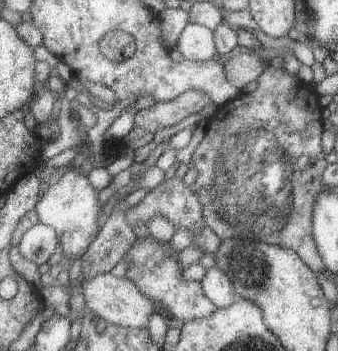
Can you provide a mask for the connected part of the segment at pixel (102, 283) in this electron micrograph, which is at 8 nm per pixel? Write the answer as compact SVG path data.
M105 272L89 277L89 281L85 281L82 285L86 308L93 314L105 319L108 324L117 325L119 327L129 327L131 329L143 329L149 325L149 317L157 304L137 289L137 285L133 285L133 281L129 281L128 277L119 278L111 272Z

